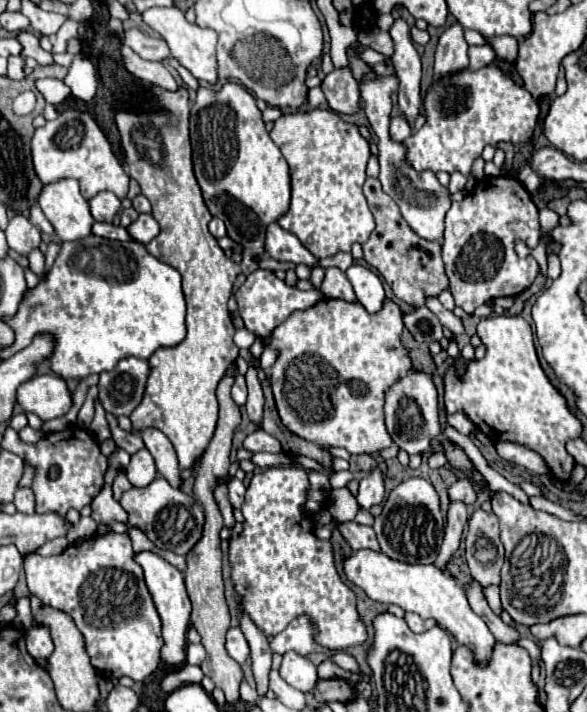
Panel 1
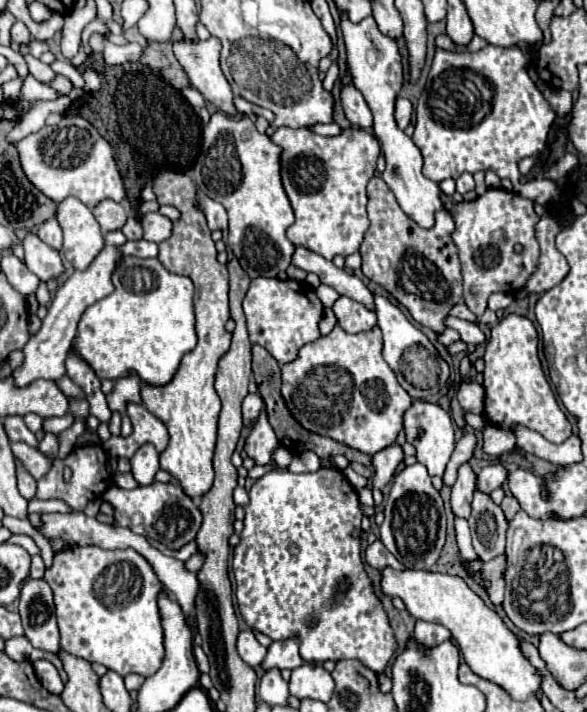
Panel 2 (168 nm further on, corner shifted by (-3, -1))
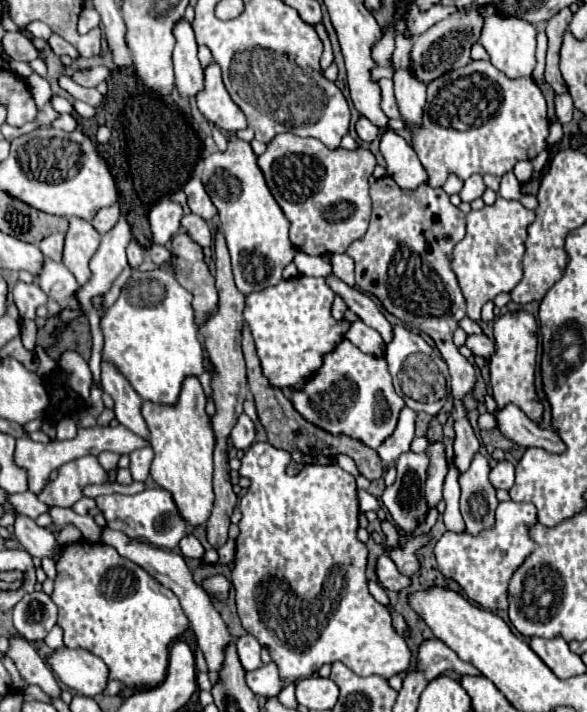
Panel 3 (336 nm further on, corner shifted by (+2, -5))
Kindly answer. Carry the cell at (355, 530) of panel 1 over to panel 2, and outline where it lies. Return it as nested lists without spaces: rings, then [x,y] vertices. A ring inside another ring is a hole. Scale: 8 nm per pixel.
[[[376,539],[374,543],[370,543],[370,545],[366,547],[366,561],[368,561],[374,569],[380,569],[380,567],[384,567],[384,565],[388,565],[388,567],[392,567],[392,569],[404,569],[402,563],[398,563],[398,559],[382,545],[380,539]]]

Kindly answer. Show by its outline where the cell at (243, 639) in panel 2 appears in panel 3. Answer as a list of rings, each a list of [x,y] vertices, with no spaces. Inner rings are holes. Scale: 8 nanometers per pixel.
[[[243,635],[235,641],[237,647],[237,655],[241,659],[241,665],[245,671],[253,671],[257,667],[261,667],[261,645],[257,643],[257,639],[253,635]]]

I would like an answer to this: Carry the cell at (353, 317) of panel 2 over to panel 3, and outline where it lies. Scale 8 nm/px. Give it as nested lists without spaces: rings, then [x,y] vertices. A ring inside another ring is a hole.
[[[355,321],[351,325],[351,329],[347,331],[347,339],[363,353],[369,353],[369,355],[381,355],[385,353],[385,341],[381,339],[381,335],[367,327],[363,321]]]

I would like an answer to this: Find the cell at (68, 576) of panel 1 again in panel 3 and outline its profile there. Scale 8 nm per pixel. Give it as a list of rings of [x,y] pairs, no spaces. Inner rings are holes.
[[[77,541],[63,547],[57,561],[55,591],[51,595],[53,603],[59,607],[59,625],[65,631],[67,647],[83,647],[103,659],[109,669],[109,679],[117,679],[127,687],[149,689],[157,687],[165,679],[169,645],[189,629],[189,619],[185,617],[177,595],[153,579],[143,567],[135,565],[127,557],[121,557],[115,547]]]

